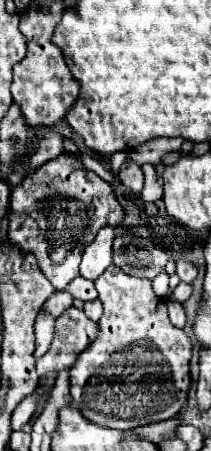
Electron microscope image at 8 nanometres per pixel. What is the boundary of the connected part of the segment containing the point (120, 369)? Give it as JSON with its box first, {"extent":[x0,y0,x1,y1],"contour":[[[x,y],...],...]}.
{"extent":[70,265,192,429],"contour":[[[110,265],[96,281],[98,299],[104,305],[104,315],[98,321],[98,337],[80,353],[70,371],[70,397],[72,405],[92,423],[110,429],[136,429],[140,425],[156,423],[174,417],[186,403],[190,389],[188,361],[192,357],[192,341],[188,335],[174,327],[168,319],[164,299],[156,297],[148,279],[138,279],[122,273],[120,267]]]}

